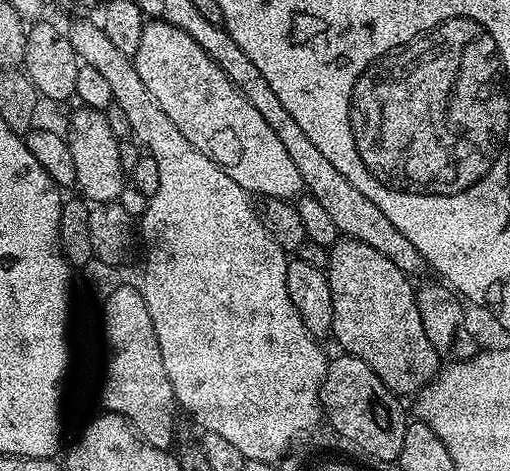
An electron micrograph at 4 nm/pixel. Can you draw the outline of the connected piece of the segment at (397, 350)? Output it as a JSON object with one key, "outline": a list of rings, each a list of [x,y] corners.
{"outline":[[[348,238],[338,239],[337,243],[329,249],[329,267],[327,269],[329,277],[329,285],[331,286],[331,302],[333,303],[333,331],[331,333],[332,339],[337,339],[337,344],[342,353],[359,358],[363,362],[367,362],[367,366],[371,366],[371,370],[375,370],[375,374],[382,380],[382,382],[389,387],[390,390],[398,397],[406,398],[412,397],[414,394],[421,391],[422,388],[428,386],[432,382],[434,376],[439,371],[439,357],[428,341],[427,333],[423,328],[423,321],[420,318],[419,306],[417,305],[417,294],[415,291],[415,284],[412,284],[410,277],[403,271],[399,270],[399,266],[395,266],[395,262],[391,262],[391,258],[383,258],[383,254],[379,254],[379,250],[374,250],[372,246],[367,246],[358,240],[350,240]]]}

